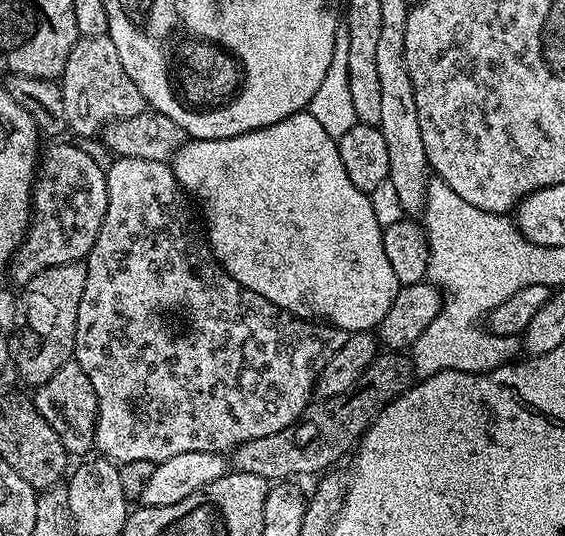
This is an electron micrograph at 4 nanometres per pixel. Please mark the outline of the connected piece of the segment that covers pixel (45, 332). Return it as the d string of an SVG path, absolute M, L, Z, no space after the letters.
M81 261L64 263L60 267L48 267L40 271L24 286L24 325L30 330L26 338L21 338L16 349L18 376L30 387L48 383L64 363L74 355L74 336L76 335L76 315L80 311L80 298L84 295L86 267Z

